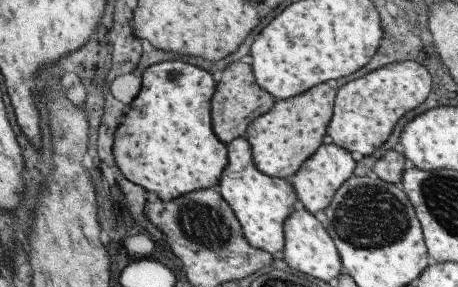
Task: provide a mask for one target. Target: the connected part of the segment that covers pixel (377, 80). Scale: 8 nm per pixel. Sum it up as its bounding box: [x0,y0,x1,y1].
[326,61,432,156]

